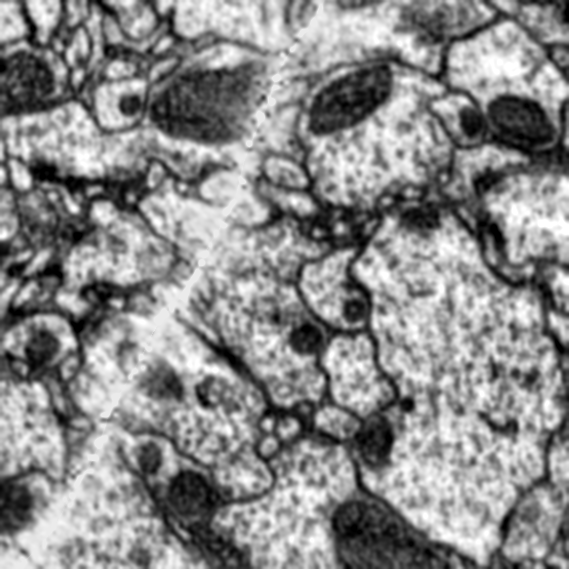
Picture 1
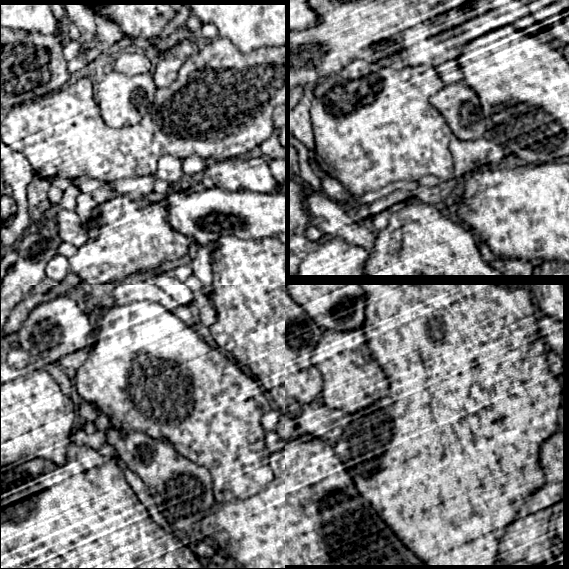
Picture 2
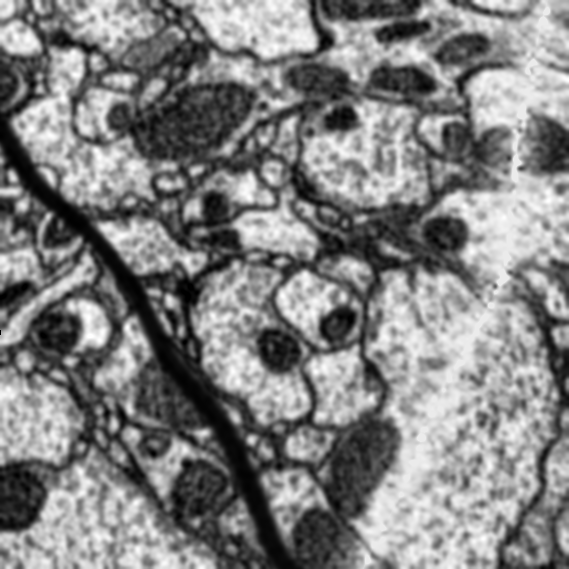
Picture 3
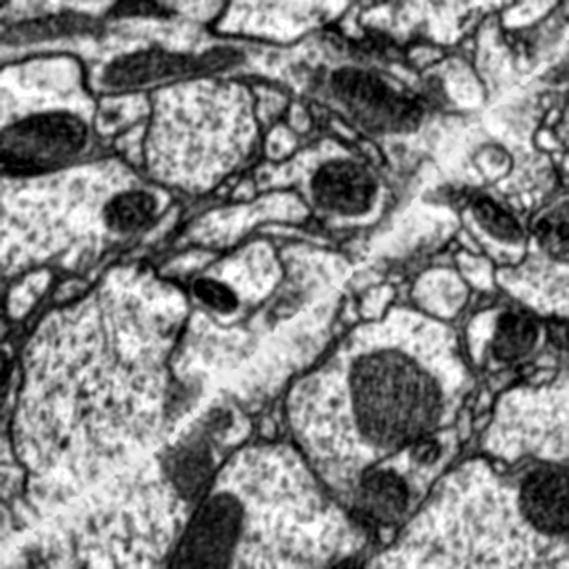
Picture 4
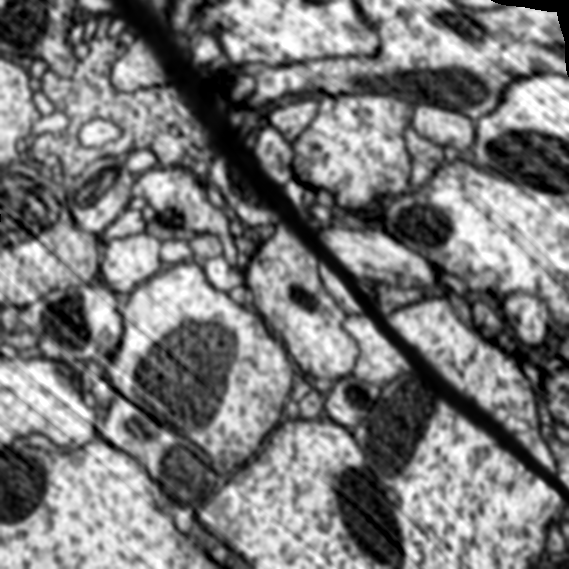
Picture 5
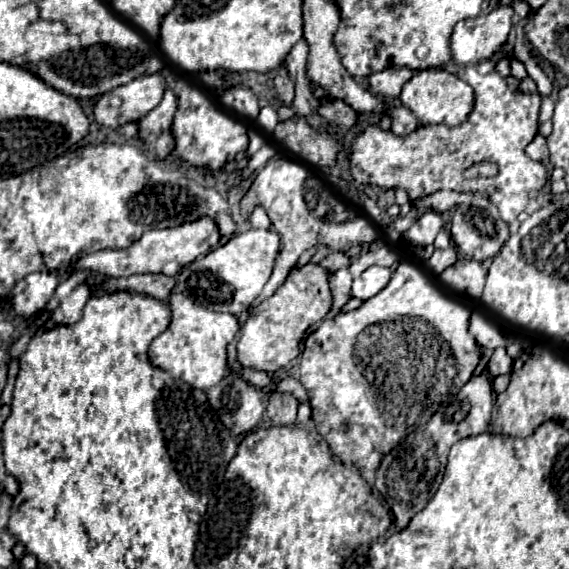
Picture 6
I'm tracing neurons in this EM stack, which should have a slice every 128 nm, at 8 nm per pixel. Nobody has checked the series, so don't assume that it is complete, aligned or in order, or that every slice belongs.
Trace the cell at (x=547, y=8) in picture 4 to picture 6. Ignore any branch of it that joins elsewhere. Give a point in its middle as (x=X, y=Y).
(x=473, y=41)

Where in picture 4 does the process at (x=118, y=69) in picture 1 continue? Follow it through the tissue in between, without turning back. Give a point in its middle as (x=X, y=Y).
(x=422, y=54)

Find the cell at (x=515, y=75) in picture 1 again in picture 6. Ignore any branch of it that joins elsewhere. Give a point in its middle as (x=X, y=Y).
(x=13, y=124)

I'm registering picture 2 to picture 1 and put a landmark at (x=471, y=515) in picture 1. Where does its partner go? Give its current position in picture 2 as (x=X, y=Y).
(x=461, y=517)

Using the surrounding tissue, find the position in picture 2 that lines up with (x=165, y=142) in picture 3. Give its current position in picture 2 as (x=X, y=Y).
(x=183, y=127)

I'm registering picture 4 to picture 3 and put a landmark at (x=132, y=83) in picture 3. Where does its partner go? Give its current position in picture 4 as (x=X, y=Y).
(x=424, y=56)

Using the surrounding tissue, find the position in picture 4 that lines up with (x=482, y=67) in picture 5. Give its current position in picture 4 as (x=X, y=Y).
(x=83, y=51)

